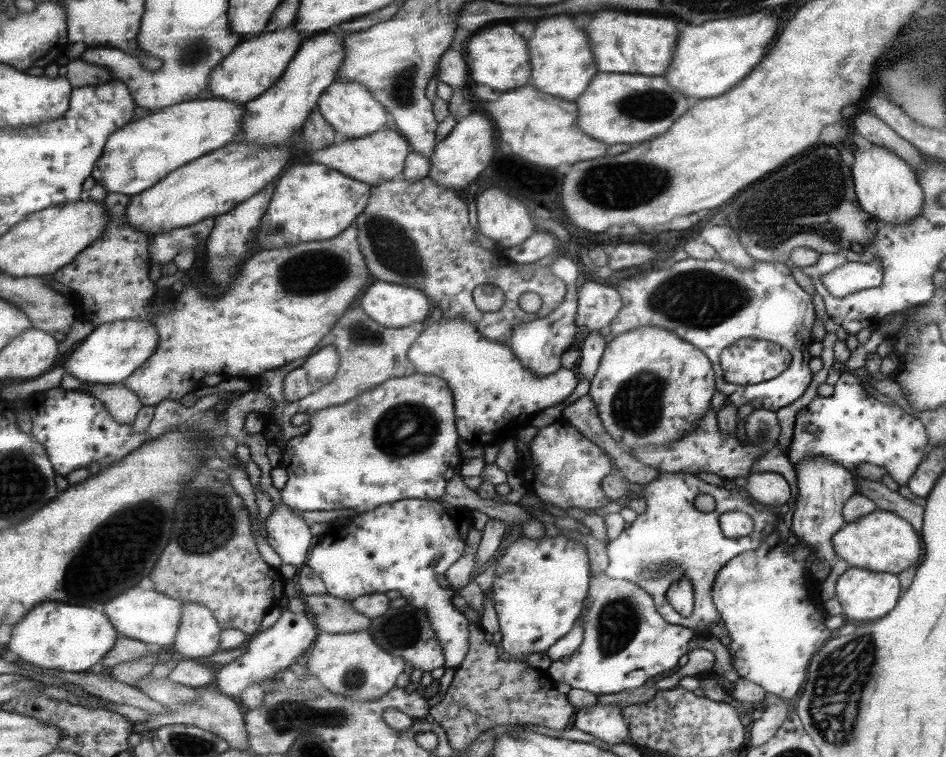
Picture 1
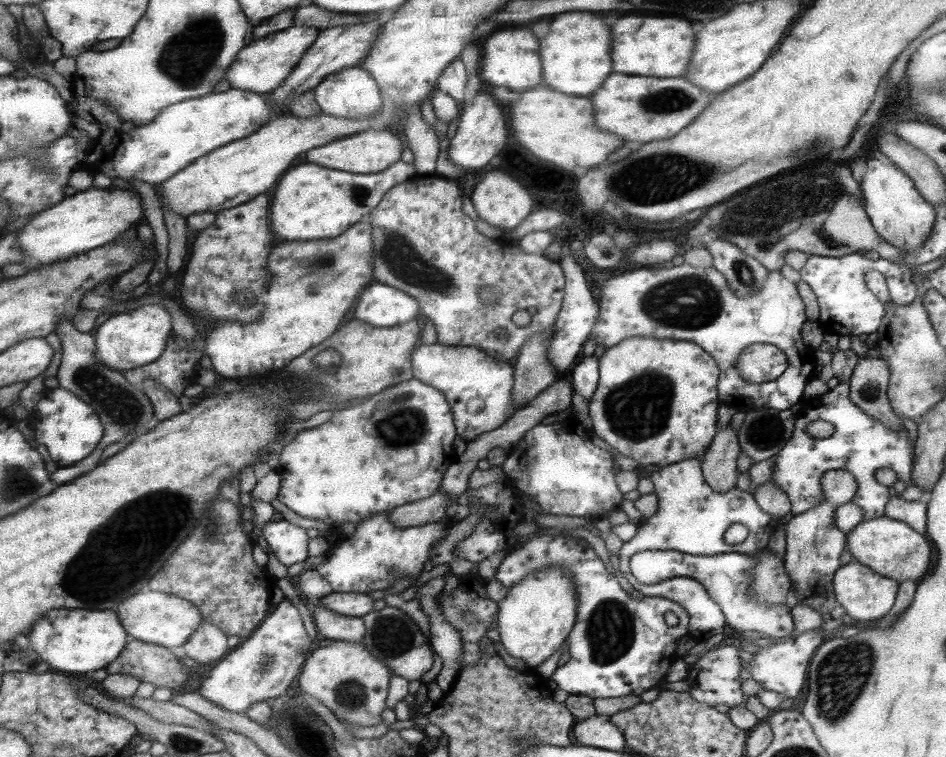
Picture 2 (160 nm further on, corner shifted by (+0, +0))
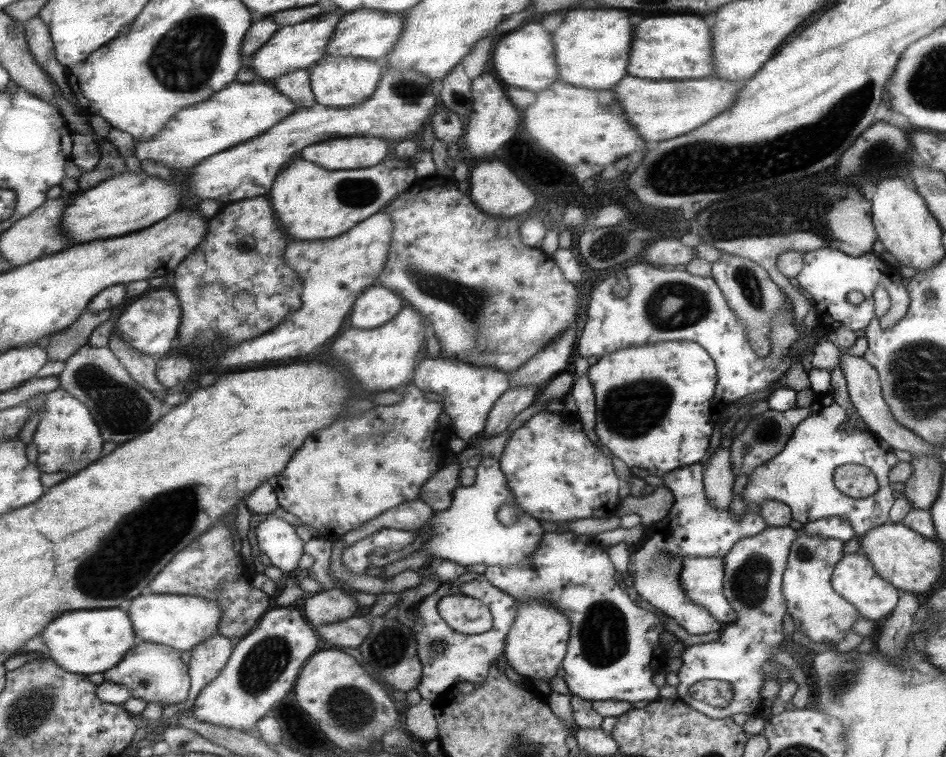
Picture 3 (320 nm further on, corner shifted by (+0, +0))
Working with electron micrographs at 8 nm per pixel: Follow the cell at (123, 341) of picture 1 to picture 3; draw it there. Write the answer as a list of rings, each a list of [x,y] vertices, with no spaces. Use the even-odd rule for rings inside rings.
[[[169,288],[149,290],[132,303],[126,304],[126,309],[119,317],[114,330],[119,330],[123,340],[145,354],[160,358],[173,352],[173,344],[178,338],[178,328],[181,326],[182,309],[176,292]]]

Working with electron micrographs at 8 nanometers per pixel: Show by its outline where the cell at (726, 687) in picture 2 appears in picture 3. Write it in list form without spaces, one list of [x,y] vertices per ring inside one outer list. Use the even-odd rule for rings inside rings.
[[[832,516],[805,523],[800,529],[791,529],[789,526],[767,527],[758,535],[742,538],[723,556],[725,582],[722,584],[722,593],[731,608],[736,611],[737,619],[724,624],[723,628],[718,630],[719,635],[715,641],[685,647],[678,656],[681,666],[677,672],[679,684],[675,686],[675,696],[697,713],[702,713],[712,720],[731,718],[734,714],[758,716],[762,705],[757,690],[765,682],[765,676],[759,676],[761,666],[771,658],[771,654],[781,650],[779,644],[783,642],[781,624],[785,616],[786,602],[782,595],[782,574],[786,568],[790,547],[802,534],[816,534],[821,538],[834,538],[843,543],[855,536],[846,520]],[[704,679],[731,684],[733,699],[727,707],[713,708],[689,696],[689,686]]]

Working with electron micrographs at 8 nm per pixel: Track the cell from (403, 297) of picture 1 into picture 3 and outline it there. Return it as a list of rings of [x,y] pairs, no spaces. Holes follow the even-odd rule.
[[[373,285],[354,300],[349,322],[353,328],[377,328],[393,319],[399,308],[401,300],[390,289]]]

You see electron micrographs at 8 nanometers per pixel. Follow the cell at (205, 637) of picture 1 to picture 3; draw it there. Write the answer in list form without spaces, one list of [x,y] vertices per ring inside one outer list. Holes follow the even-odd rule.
[[[219,634],[210,636],[203,643],[196,644],[191,651],[189,659],[190,678],[191,678],[191,700],[187,700],[187,704],[179,704],[179,708],[183,706],[185,713],[193,707],[193,700],[207,687],[217,676],[219,671],[228,663],[229,654],[233,654],[231,650],[229,638],[223,638]]]

